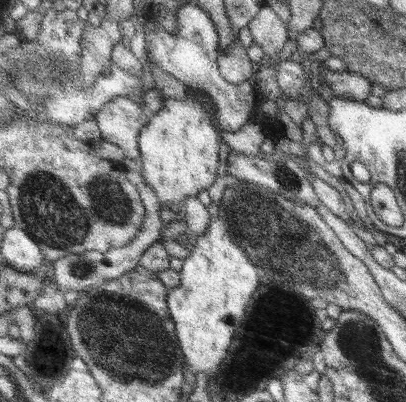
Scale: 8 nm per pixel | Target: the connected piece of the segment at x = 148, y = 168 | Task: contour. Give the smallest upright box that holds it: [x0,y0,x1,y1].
[139,91,221,207]

